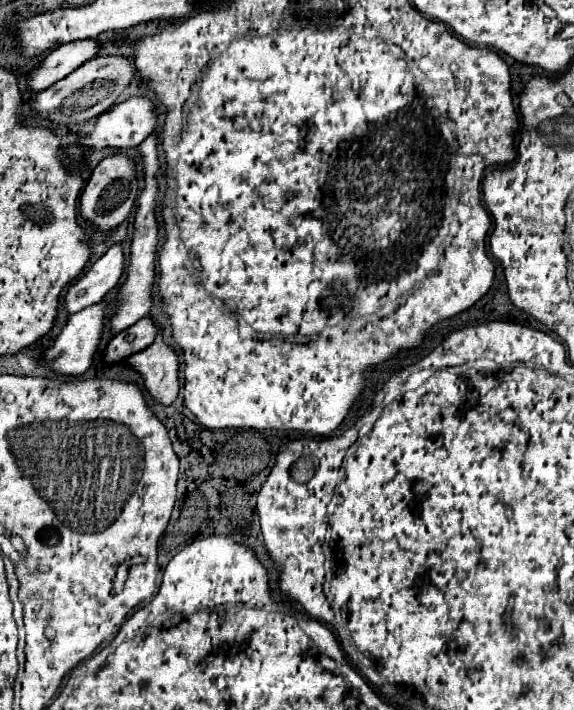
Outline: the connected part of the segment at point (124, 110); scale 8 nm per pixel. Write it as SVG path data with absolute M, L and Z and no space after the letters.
M130 97L124 103L114 105L112 109L108 109L96 123L96 127L92 129L92 133L88 137L80 137L78 143L86 145L86 147L116 147L116 149L128 149L128 147L136 147L140 145L154 129L156 129L156 121L158 121L158 113L154 103L148 97Z

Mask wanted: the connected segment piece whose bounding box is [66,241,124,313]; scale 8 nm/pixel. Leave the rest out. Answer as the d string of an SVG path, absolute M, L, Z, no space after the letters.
M114 243L66 293L68 313L76 313L88 305L102 301L124 273L124 243Z

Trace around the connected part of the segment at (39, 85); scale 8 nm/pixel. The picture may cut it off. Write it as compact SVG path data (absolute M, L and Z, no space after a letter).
M84 39L84 41L72 41L72 45L60 45L60 49L54 49L42 65L30 75L28 87L32 91L42 91L48 85L64 79L68 73L90 61L100 51L98 39Z

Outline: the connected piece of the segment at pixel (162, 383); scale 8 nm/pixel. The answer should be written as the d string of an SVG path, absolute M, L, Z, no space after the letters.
M156 341L150 347L134 353L126 361L144 379L152 397L164 405L170 405L178 397L178 353L164 341Z

